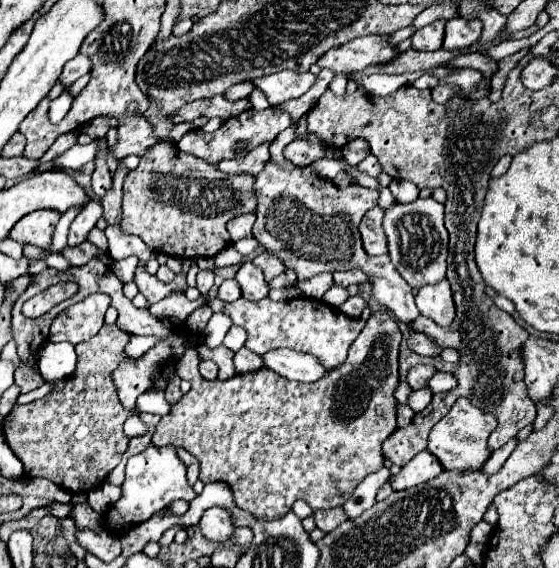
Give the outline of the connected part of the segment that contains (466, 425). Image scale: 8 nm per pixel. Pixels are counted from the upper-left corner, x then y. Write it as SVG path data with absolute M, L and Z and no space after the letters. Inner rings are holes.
M462 398L430 430L428 452L432 452L440 460L444 470L480 470L486 458L490 456L486 448L486 440L494 428L496 428L496 418L492 414L478 410L474 404L470 404L470 400Z

